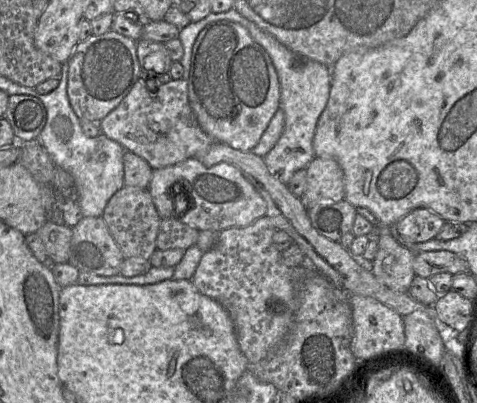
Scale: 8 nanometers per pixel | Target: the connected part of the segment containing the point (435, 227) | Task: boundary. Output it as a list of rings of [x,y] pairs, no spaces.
[[[417,208],[401,218],[396,232],[407,244],[418,244],[436,238],[446,221],[427,208]]]

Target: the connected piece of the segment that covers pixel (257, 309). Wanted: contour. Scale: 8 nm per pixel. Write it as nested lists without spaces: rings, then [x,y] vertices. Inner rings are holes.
[[[265,215],[246,227],[233,227],[219,232],[215,245],[213,246],[213,248],[211,248],[209,251],[203,254],[196,268],[196,271],[191,279],[192,283],[195,285],[195,287],[201,294],[214,299],[228,312],[235,327],[235,334],[237,337],[239,347],[242,353],[249,361],[250,366],[266,358],[269,351],[279,341],[281,341],[284,338],[284,336],[288,333],[288,331],[291,329],[294,314],[297,310],[297,287],[304,281],[307,275],[311,272],[311,265],[309,263],[295,267],[288,267],[282,263],[281,252],[273,246],[273,235],[276,231],[277,230],[273,221]]]

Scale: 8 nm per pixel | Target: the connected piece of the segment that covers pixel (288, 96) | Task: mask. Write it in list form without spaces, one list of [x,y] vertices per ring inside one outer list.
[[[232,8],[226,12],[210,12],[200,21],[191,22],[181,29],[179,39],[182,43],[184,53],[179,63],[183,66],[184,70],[182,79],[188,80],[192,50],[199,33],[206,25],[218,20],[230,20],[246,28],[251,37],[267,51],[275,67],[280,83],[279,108],[284,111],[285,125],[278,142],[263,159],[269,172],[282,183],[288,184],[293,174],[299,169],[304,169],[315,157],[313,138],[318,119],[328,102],[331,85],[331,69],[324,64],[296,55],[272,35],[260,29]]]

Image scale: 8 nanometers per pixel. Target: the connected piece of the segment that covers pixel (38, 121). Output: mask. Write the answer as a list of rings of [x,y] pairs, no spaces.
[[[11,95],[4,118],[10,123],[16,140],[28,142],[38,139],[47,121],[47,111],[36,97]]]

